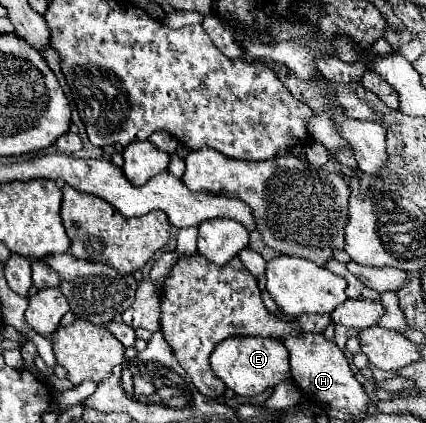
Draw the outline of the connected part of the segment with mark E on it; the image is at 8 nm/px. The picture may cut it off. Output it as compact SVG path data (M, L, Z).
M235 336L221 340L211 354L213 372L239 396L255 396L279 382L291 380L289 374L289 350L283 342L275 338L255 338L255 336Z

